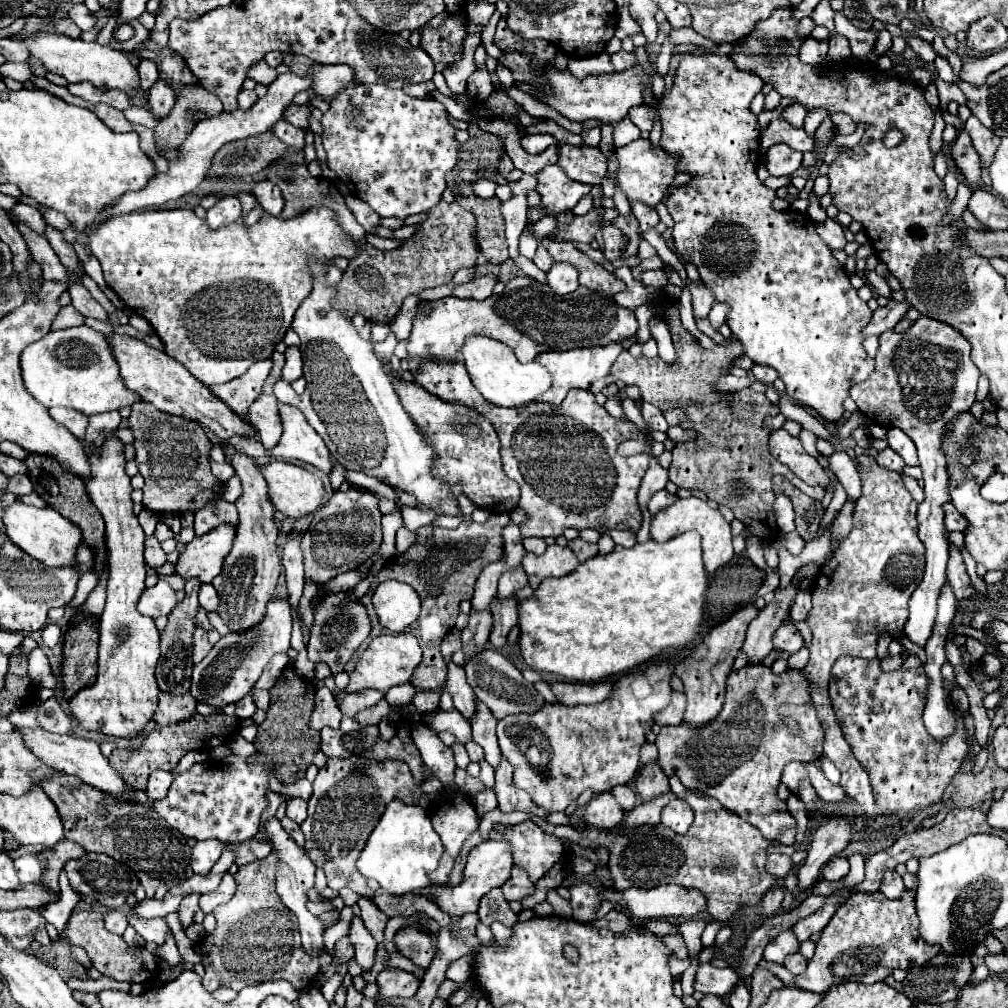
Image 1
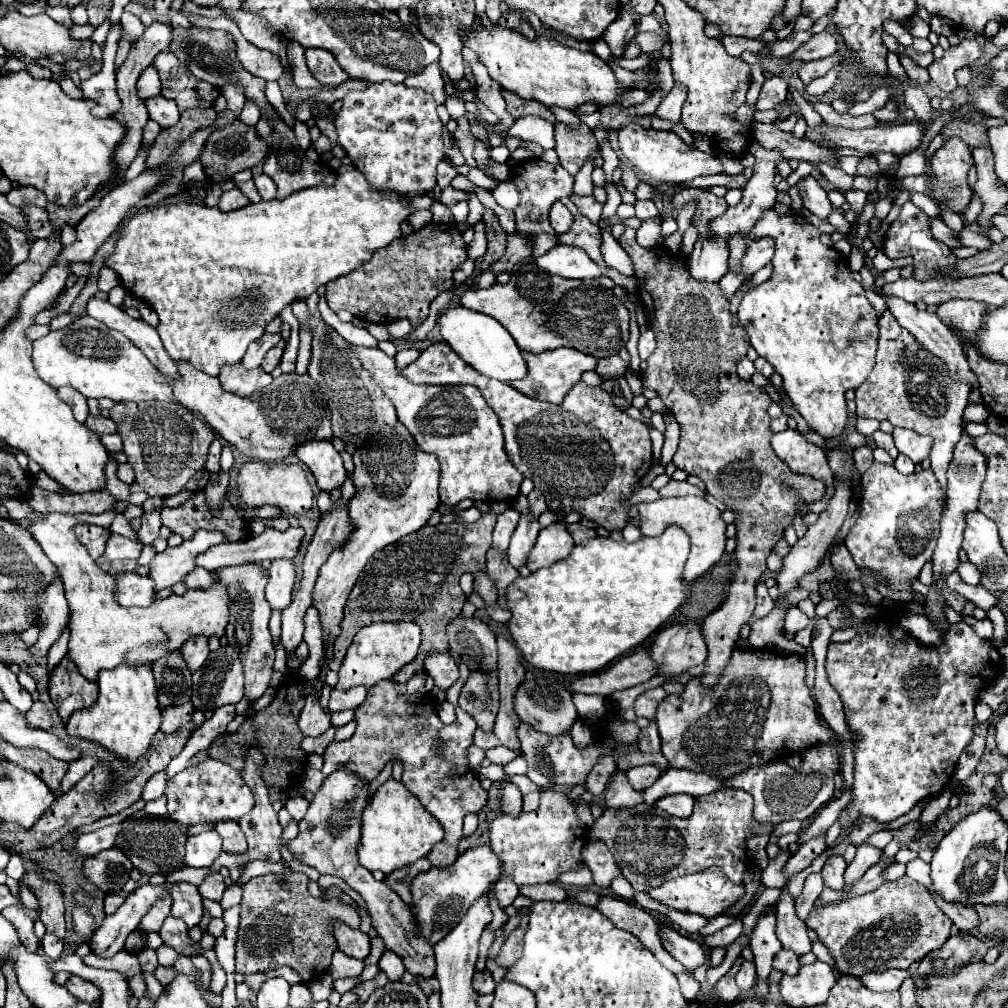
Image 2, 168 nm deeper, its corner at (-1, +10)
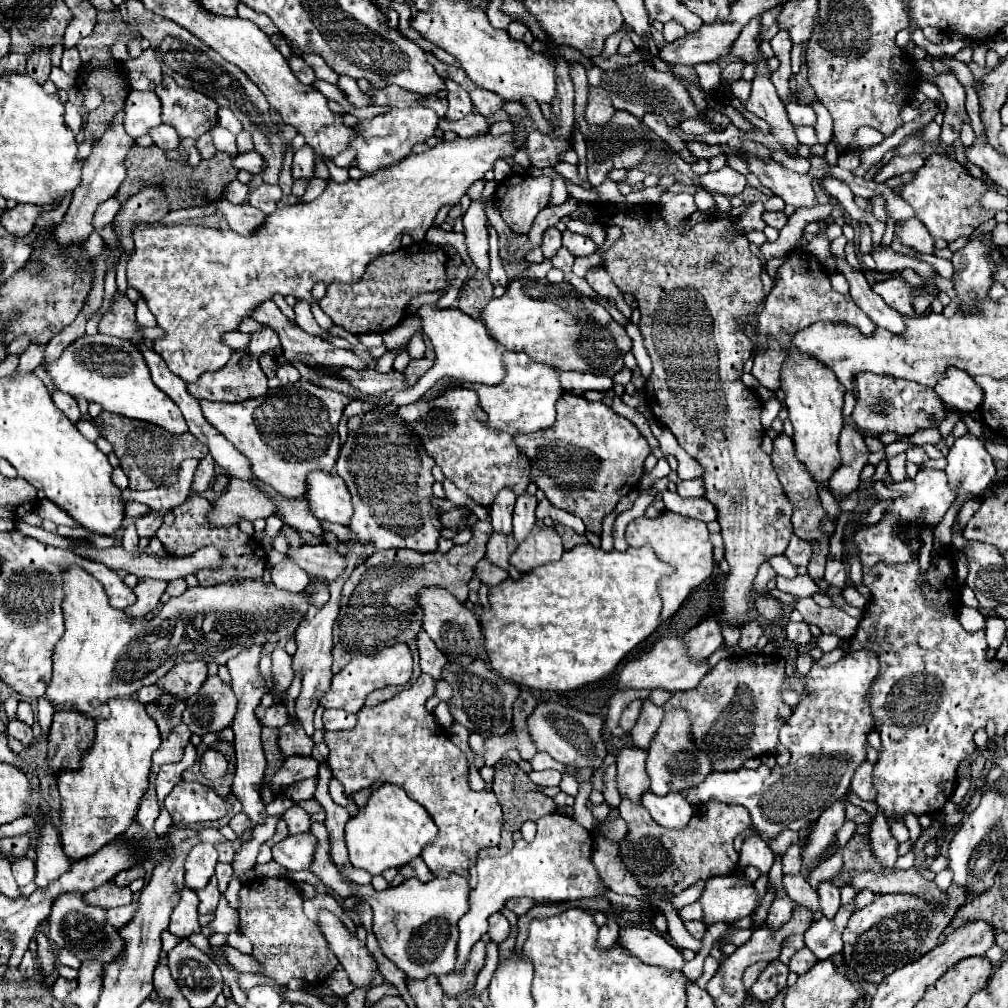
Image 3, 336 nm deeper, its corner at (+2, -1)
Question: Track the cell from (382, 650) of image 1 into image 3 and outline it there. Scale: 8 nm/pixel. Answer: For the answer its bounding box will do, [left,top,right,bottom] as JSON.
[319,643,413,713]

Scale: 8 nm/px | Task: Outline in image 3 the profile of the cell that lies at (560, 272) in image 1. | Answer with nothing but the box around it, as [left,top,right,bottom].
[551,247,575,273]

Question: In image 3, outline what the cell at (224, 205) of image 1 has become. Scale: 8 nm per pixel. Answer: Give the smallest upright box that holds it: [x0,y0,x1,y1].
[217,197,265,235]

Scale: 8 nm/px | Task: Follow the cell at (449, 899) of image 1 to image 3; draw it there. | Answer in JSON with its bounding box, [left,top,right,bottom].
[311,821,471,979]

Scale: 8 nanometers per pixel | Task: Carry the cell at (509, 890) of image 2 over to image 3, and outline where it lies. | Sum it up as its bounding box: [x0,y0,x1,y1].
[487,913,511,943]

